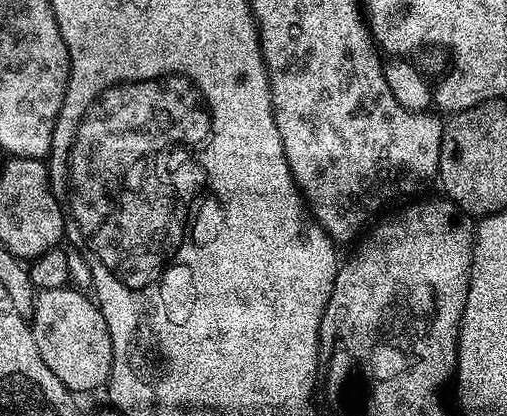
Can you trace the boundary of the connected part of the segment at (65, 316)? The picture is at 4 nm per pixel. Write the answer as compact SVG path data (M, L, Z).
M67 286L53 288L52 290L38 291L35 300L35 315L29 320L33 336L37 340L37 352L41 352L41 360L72 392L79 390L95 390L106 387L111 376L113 364L113 344L109 336L109 324L105 324L105 316L101 316L99 304L94 297L82 294L79 290L71 290Z

